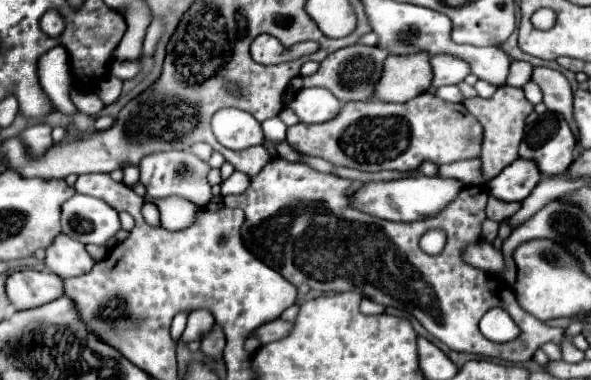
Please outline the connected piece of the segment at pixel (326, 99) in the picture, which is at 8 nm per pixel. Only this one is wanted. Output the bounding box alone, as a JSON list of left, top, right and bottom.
[290,88,342,124]

